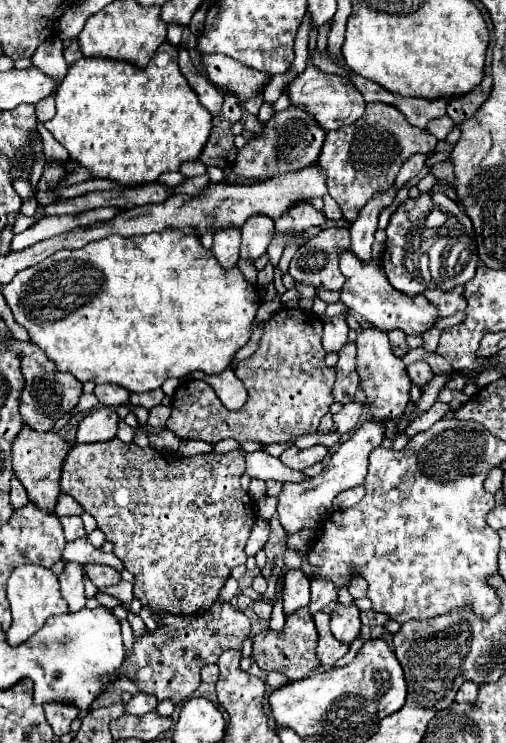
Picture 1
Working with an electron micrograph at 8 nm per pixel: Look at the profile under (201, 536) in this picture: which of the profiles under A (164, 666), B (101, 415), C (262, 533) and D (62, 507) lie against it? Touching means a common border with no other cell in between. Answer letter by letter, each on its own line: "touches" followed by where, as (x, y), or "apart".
A: touches (186, 614)
B: touches (96, 441)
C: touches (249, 536)
D: touches (75, 499)

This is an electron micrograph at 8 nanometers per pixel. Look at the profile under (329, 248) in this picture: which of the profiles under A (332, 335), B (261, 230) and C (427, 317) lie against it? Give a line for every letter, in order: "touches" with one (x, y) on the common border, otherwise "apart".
A: apart
B: apart
C: touches (340, 268)

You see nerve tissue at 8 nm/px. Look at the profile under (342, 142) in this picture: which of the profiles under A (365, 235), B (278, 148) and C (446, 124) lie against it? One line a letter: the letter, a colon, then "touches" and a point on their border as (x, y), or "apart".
A: touches (370, 199)
B: touches (322, 146)
C: touches (431, 134)

